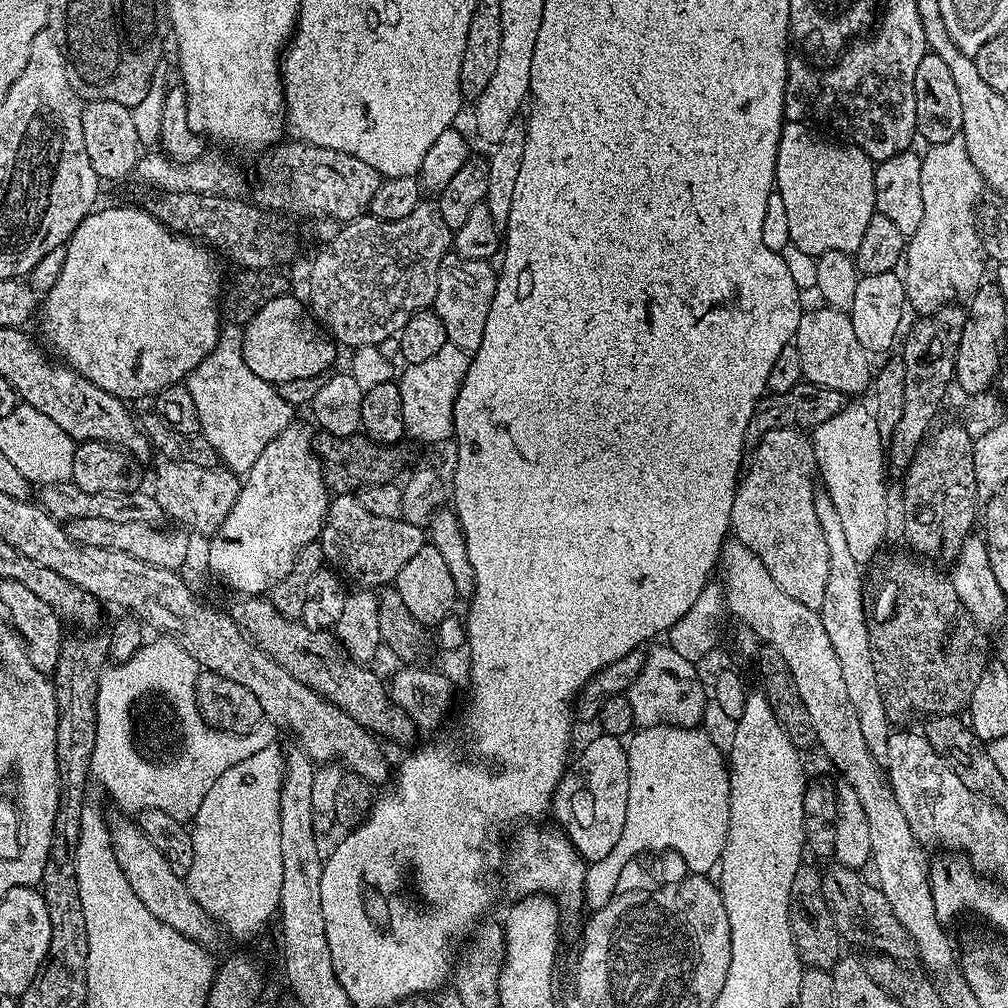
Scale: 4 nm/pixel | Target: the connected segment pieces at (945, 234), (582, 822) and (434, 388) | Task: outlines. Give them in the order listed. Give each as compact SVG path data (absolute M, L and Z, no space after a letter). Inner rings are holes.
M963 136L950 138L950 142L931 145L922 156L922 223L912 236L907 237L906 251L902 261L902 279L907 303L916 314L937 312L953 302L963 301L985 283L984 238L981 225L976 225L975 208L980 204L980 195L986 192L984 179L978 174L970 154L966 154Z
M596 734L596 737L581 750L564 769L564 777L558 782L556 793L552 795L551 811L556 812L559 827L568 841L580 852L586 862L601 860L614 850L614 842L622 838L622 826L626 826L626 798L630 798L630 766L625 741L618 736Z
M446 342L431 358L405 365L397 384L402 397L405 433L422 442L442 442L453 437L454 402L465 380L470 356L454 343Z

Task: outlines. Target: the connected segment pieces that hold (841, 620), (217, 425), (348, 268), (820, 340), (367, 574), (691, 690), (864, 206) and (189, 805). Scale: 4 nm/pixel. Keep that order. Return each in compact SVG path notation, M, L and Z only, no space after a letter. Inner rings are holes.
M827 494L817 495L814 512L818 514L818 524L822 526L822 538L826 538L826 551L830 553L830 575L826 578L826 594L822 598L822 606L818 609L822 626L826 626L830 646L834 646L834 654L838 654L838 666L842 666L846 694L850 694L850 706L854 706L854 714L858 714L858 726L862 726L862 738L866 738L866 746L873 758L884 762L887 758L886 744L890 742L894 725L886 714L886 706L878 686L878 674L874 670L872 661L866 596L864 600L866 568L854 559L846 533L842 531L838 509Z
M223 325L215 348L194 368L186 385L198 412L201 435L216 450L223 465L237 474L253 468L262 450L288 428L294 408L279 394L275 385L252 373L242 354L243 327Z
M422 200L418 206L414 208L406 217L402 219L384 220L378 219L371 214L359 216L357 219L347 221L341 225L336 232L334 238L327 241L324 247L314 258L310 266L310 298L308 297L308 306L312 315L318 322L329 332L329 335L339 344L346 345L346 348L360 347L362 345L381 345L388 338L392 339L399 335L401 329L404 328L406 322L410 320L416 312L429 309L436 300L438 290L438 270L441 269L442 258L449 255L454 244L454 232L446 225L446 220L442 216L439 205L435 202Z
M821 306L812 310L805 309L799 318L798 330L795 331L795 345L802 363L805 379L820 388L838 390L845 396L854 392L868 392L874 379L874 364L871 364L870 354L858 342L854 334L852 317L843 310L836 310L829 306Z
M337 493L329 501L318 543L323 548L325 561L345 577L350 576L358 583L355 585L364 588L382 588L391 585L410 559L426 546L426 532L423 527L408 523L401 518L391 520L372 514L364 508L359 497L353 493Z
M669 646L647 649L642 672L628 687L626 699L630 702L630 710L634 710L634 725L636 728L649 728L655 724L678 724L681 728L694 728L701 723L704 716L704 696L706 700L706 684L700 681L696 673L697 665L693 661L682 658Z
M788 122L785 123L784 128L778 134L778 141L776 151L778 158L776 159L776 187L774 189L782 198L782 202L786 205L786 219L790 226L790 243L798 246L799 249L804 250L806 254L812 255L815 258L826 254L830 250L844 251L846 253L855 254L858 246L862 242L862 234L866 234L866 225L870 223L870 218L877 215L876 211L876 195L874 194L874 174L876 173L876 164L872 161L866 153L860 148L856 147L851 142L839 142L835 144L832 140L827 140L824 136L819 136L807 123L804 122Z
M156 639L160 640L153 644L152 641L145 643L143 648L138 649L134 658L113 663L101 672L96 695L96 741L91 763L100 764L101 770L108 772L104 776L104 788L112 795L113 802L124 811L121 813L139 814L147 808L157 808L166 810L170 818L191 822L196 819L198 806L202 806L200 784L208 784L208 780L200 780L200 776L212 776L212 768L216 768L216 756L220 756L216 748L224 748L224 756L228 756L228 760L236 760L236 756L248 758L248 752L258 754L258 750L273 747L277 743L278 729L267 718L260 721L259 728L244 736L209 728L196 705L196 680L202 671L200 665L175 640ZM136 698L136 720L130 724L130 718L134 716L132 700Z

